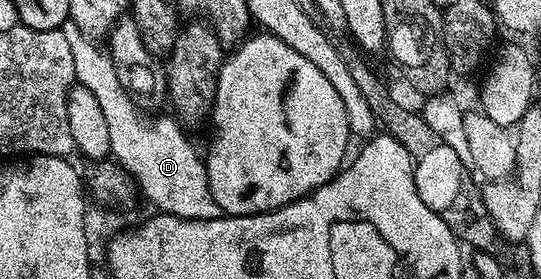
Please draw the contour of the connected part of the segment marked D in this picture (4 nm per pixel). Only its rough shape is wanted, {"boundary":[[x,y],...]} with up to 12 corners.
{"boundary":[[62,30],[76,84],[102,106],[111,159],[157,213],[222,215],[208,165],[171,115],[149,118],[112,57]]}

